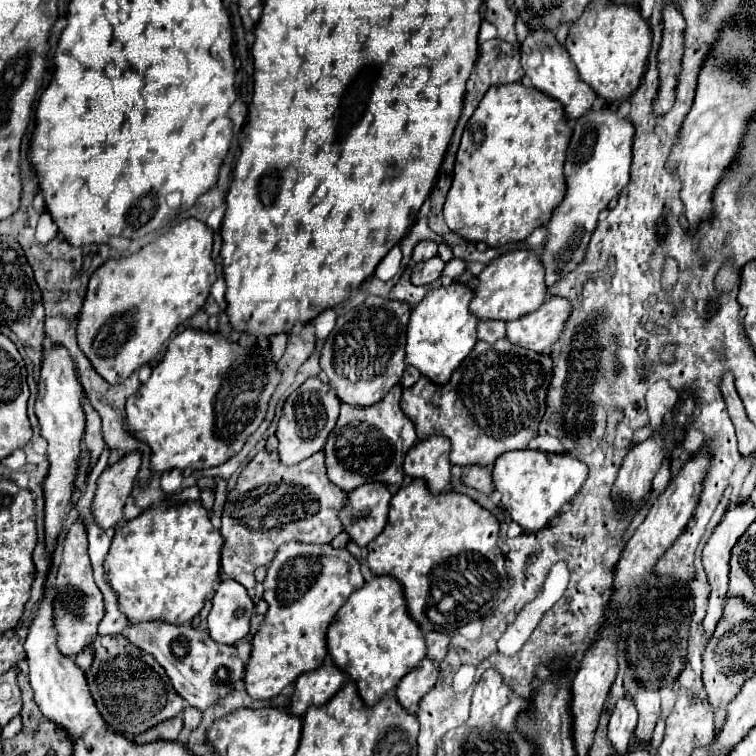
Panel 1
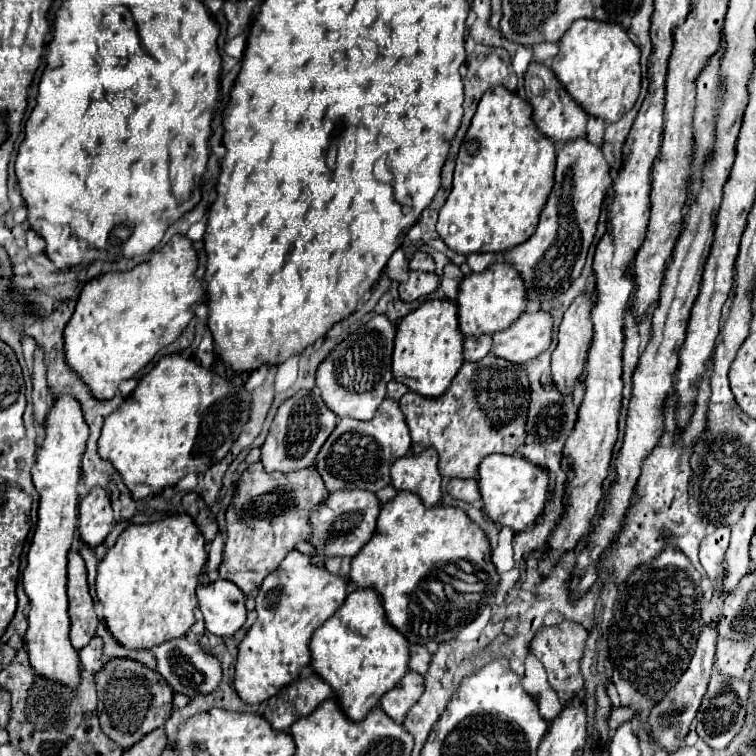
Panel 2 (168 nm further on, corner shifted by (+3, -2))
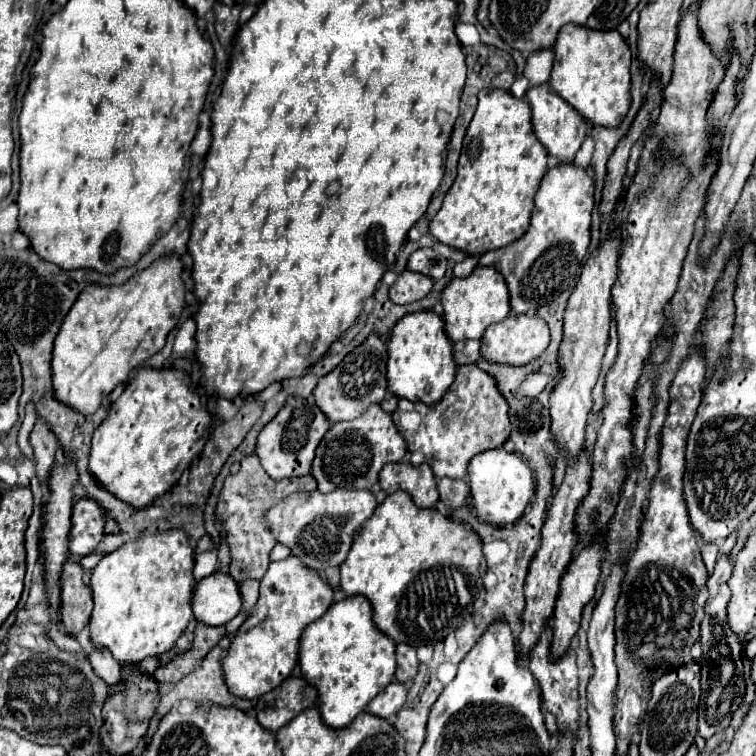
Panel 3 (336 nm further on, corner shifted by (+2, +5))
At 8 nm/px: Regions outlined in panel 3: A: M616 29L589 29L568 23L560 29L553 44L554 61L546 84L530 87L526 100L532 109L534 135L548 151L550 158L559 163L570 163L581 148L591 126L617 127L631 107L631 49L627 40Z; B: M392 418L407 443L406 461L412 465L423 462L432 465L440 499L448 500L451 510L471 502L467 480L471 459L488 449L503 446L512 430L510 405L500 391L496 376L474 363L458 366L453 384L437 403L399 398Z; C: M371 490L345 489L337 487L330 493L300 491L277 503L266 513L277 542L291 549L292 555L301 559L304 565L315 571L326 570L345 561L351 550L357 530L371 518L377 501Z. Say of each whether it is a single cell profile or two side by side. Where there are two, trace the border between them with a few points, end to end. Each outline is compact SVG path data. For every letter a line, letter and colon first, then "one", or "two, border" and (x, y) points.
A: two, border (547, 83), (569, 104), (589, 125)
B: two, border (436, 478), (449, 476), (451, 478), (466, 479)
C: one

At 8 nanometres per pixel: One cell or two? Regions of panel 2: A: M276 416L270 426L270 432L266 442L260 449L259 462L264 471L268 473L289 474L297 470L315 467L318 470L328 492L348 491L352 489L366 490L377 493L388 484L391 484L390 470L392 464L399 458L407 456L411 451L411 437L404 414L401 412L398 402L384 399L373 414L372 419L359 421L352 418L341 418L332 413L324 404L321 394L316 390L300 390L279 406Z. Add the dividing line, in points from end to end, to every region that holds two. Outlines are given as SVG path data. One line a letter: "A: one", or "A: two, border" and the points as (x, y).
A: two, border (339, 419), (317, 451), (314, 460), (315, 466)

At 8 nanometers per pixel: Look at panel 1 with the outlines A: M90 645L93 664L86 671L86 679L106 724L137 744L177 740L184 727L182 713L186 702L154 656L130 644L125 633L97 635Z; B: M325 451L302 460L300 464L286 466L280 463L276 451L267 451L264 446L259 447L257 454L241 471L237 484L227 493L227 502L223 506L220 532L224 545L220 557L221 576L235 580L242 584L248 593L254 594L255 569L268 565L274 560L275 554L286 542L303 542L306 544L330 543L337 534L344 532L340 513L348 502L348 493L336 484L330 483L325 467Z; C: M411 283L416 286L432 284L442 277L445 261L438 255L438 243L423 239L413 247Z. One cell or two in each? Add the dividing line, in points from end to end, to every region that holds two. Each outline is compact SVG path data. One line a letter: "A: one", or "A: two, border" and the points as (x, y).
A: two, border (181, 715), (175, 715), (164, 719), (153, 727), (148, 727), (134, 739)
B: one
C: two, border (438, 255), (424, 259), (411, 264)

